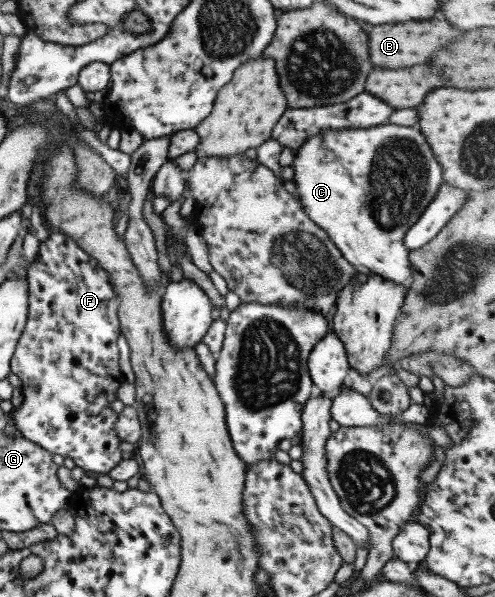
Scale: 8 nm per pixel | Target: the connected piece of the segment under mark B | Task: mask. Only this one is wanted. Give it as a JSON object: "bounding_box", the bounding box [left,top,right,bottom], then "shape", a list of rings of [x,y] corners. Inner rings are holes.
{"bounding_box":[367,16,462,69],"shape":[[[431,16],[428,19],[413,19],[404,23],[385,23],[372,26],[367,33],[367,52],[375,67],[400,69],[427,62],[431,52],[457,39],[462,31],[441,18]]]}

